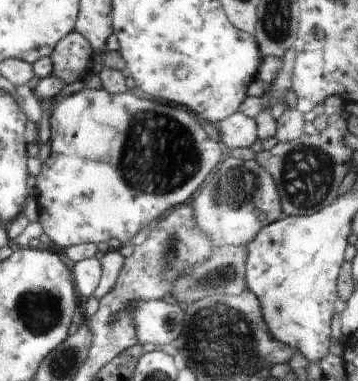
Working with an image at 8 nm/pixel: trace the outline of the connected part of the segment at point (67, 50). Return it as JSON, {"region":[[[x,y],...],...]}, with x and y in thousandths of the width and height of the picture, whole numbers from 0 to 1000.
{"region":[[[198,84],[140,147],[148,163],[142,197],[170,205],[179,223],[243,213],[260,197],[254,168],[265,168],[265,147],[279,142],[265,136],[265,126],[254,126],[237,97]]]}

